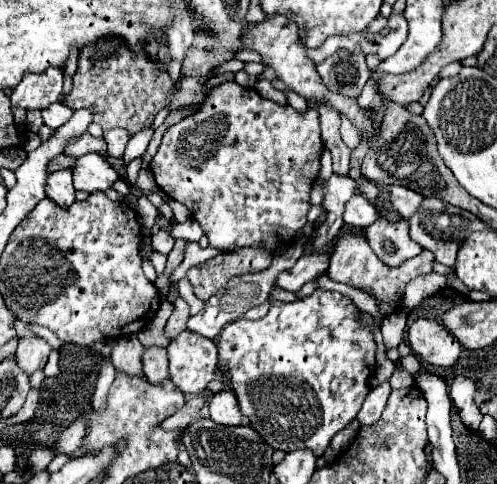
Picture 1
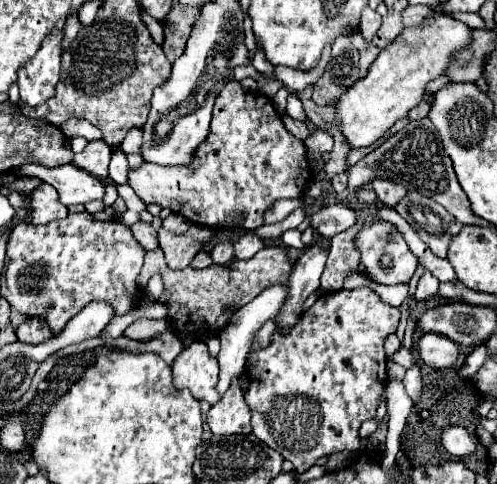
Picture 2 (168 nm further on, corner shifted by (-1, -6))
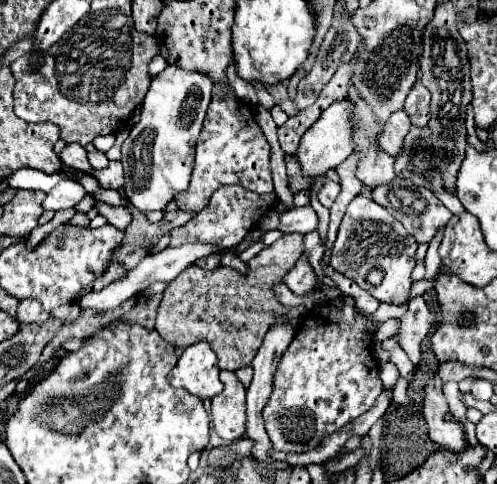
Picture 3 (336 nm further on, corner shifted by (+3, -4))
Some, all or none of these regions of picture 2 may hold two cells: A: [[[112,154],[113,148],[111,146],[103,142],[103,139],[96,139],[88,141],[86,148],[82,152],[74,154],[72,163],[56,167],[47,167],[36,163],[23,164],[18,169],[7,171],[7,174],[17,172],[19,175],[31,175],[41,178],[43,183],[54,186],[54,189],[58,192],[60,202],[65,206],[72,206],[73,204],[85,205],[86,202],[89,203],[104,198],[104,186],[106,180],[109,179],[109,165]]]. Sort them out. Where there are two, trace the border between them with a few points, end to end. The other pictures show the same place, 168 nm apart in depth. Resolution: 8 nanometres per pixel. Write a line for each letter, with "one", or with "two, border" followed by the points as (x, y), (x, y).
A: two, border (72, 163), (89, 172), (105, 181)

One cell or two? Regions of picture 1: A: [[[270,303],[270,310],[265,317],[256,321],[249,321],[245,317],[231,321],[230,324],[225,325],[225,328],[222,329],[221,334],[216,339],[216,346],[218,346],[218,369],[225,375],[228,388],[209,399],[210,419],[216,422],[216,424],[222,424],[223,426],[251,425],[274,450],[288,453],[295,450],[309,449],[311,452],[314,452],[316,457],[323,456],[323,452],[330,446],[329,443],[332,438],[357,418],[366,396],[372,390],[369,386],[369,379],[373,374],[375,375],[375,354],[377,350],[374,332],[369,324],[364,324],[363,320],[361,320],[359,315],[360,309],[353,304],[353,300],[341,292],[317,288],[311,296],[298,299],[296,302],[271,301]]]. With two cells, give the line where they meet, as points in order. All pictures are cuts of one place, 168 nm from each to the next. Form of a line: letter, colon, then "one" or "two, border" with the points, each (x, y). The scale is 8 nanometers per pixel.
A: two, border (228, 387), (235, 394), (240, 411), (249, 420), (250, 424)

